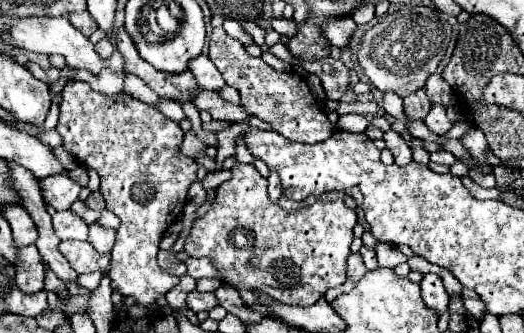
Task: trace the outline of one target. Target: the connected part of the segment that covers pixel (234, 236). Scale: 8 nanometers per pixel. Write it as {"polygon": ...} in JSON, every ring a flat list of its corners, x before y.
{"polygon":[[247,163,231,167,231,179,217,187,211,209,199,217,185,241,191,257,209,257,223,271,225,283,233,285,243,301,267,315,259,307,257,293,269,293,287,305,309,305,327,289,345,283,345,263,353,241,355,211,343,199,315,201,297,211,285,211,269,199,267,179]]}

